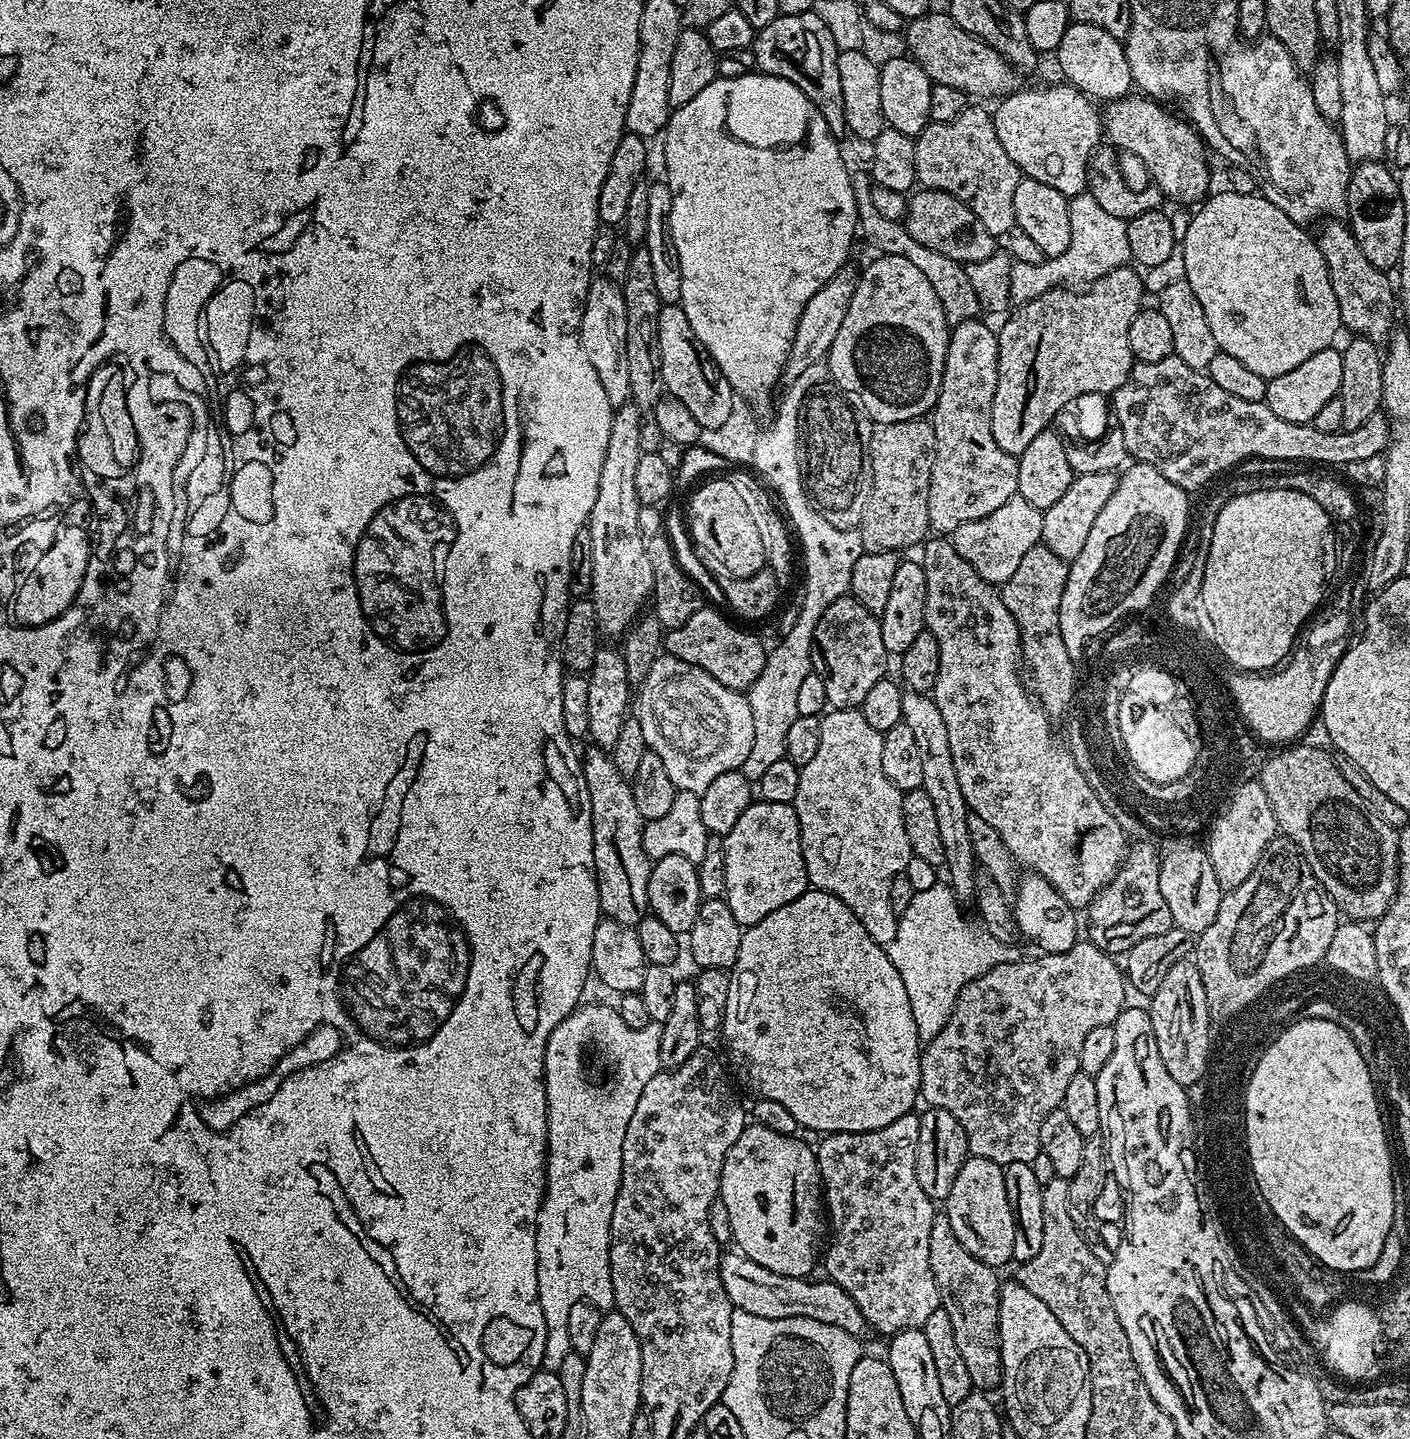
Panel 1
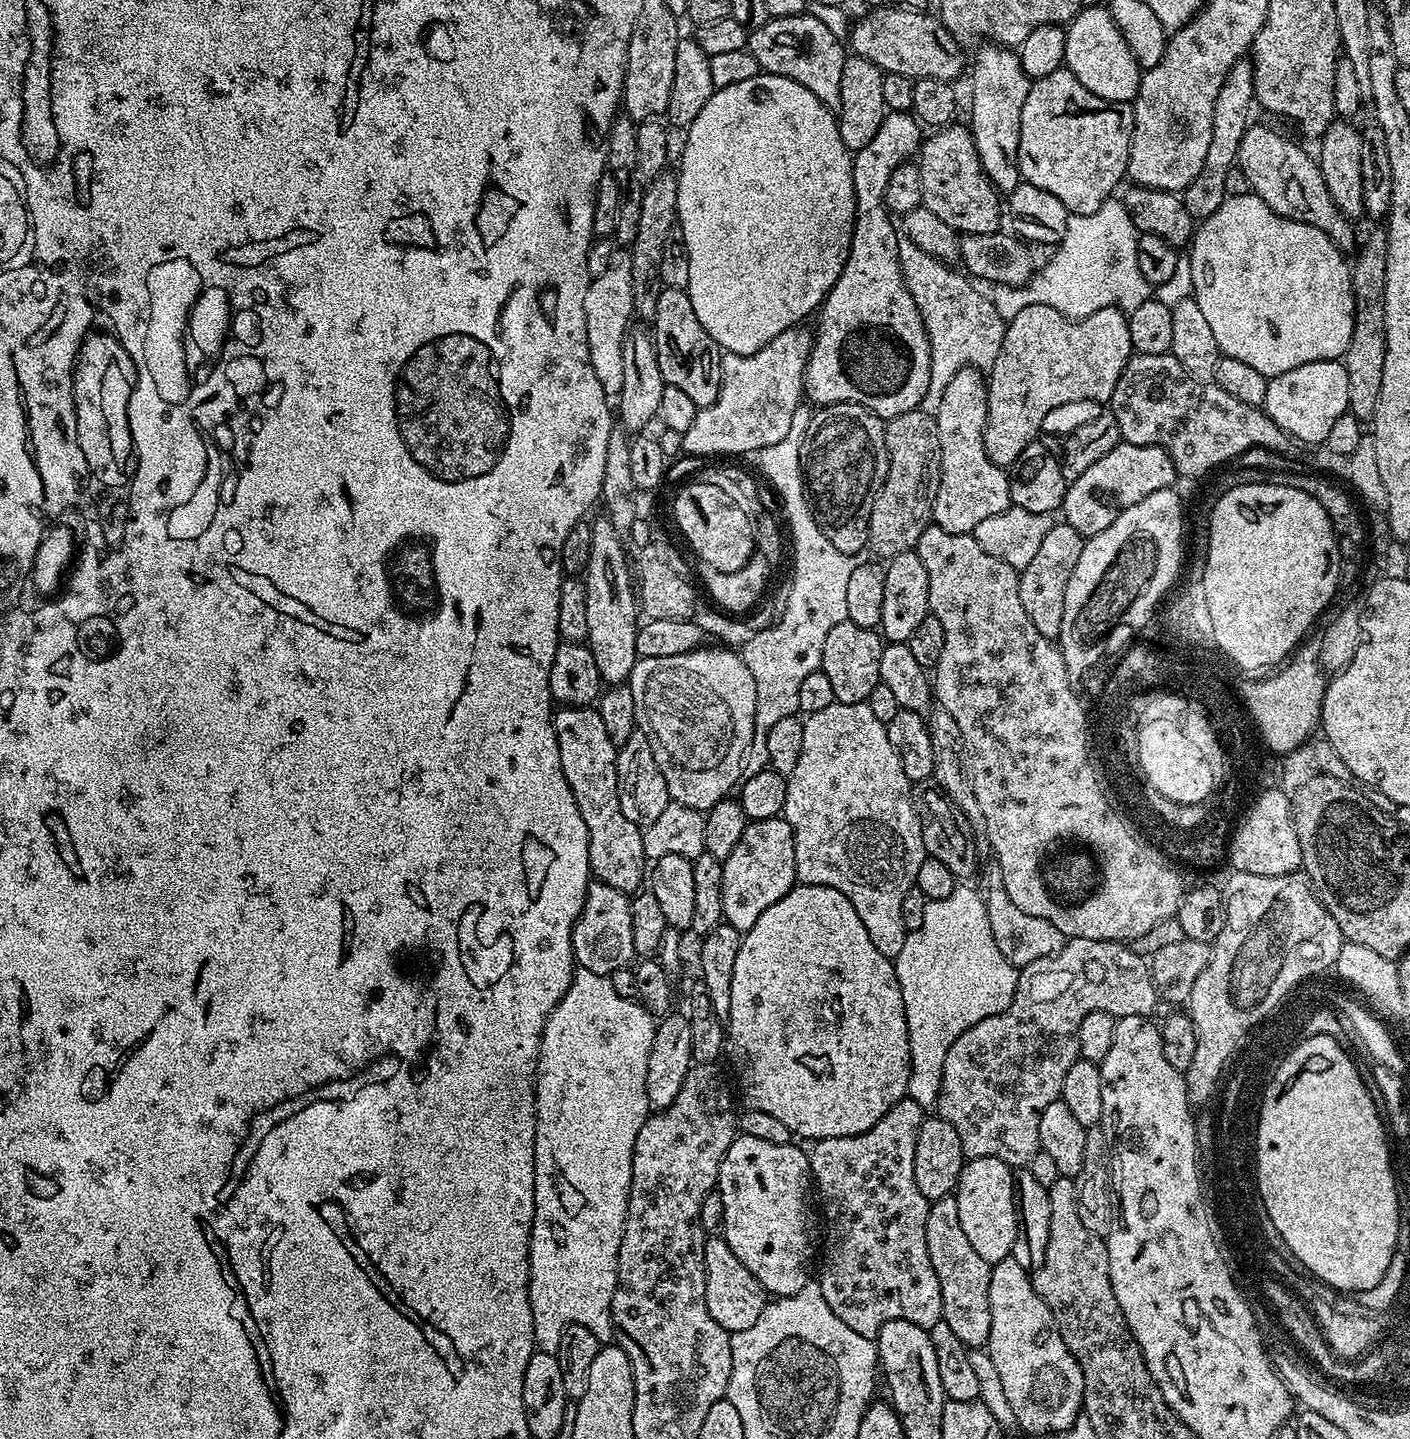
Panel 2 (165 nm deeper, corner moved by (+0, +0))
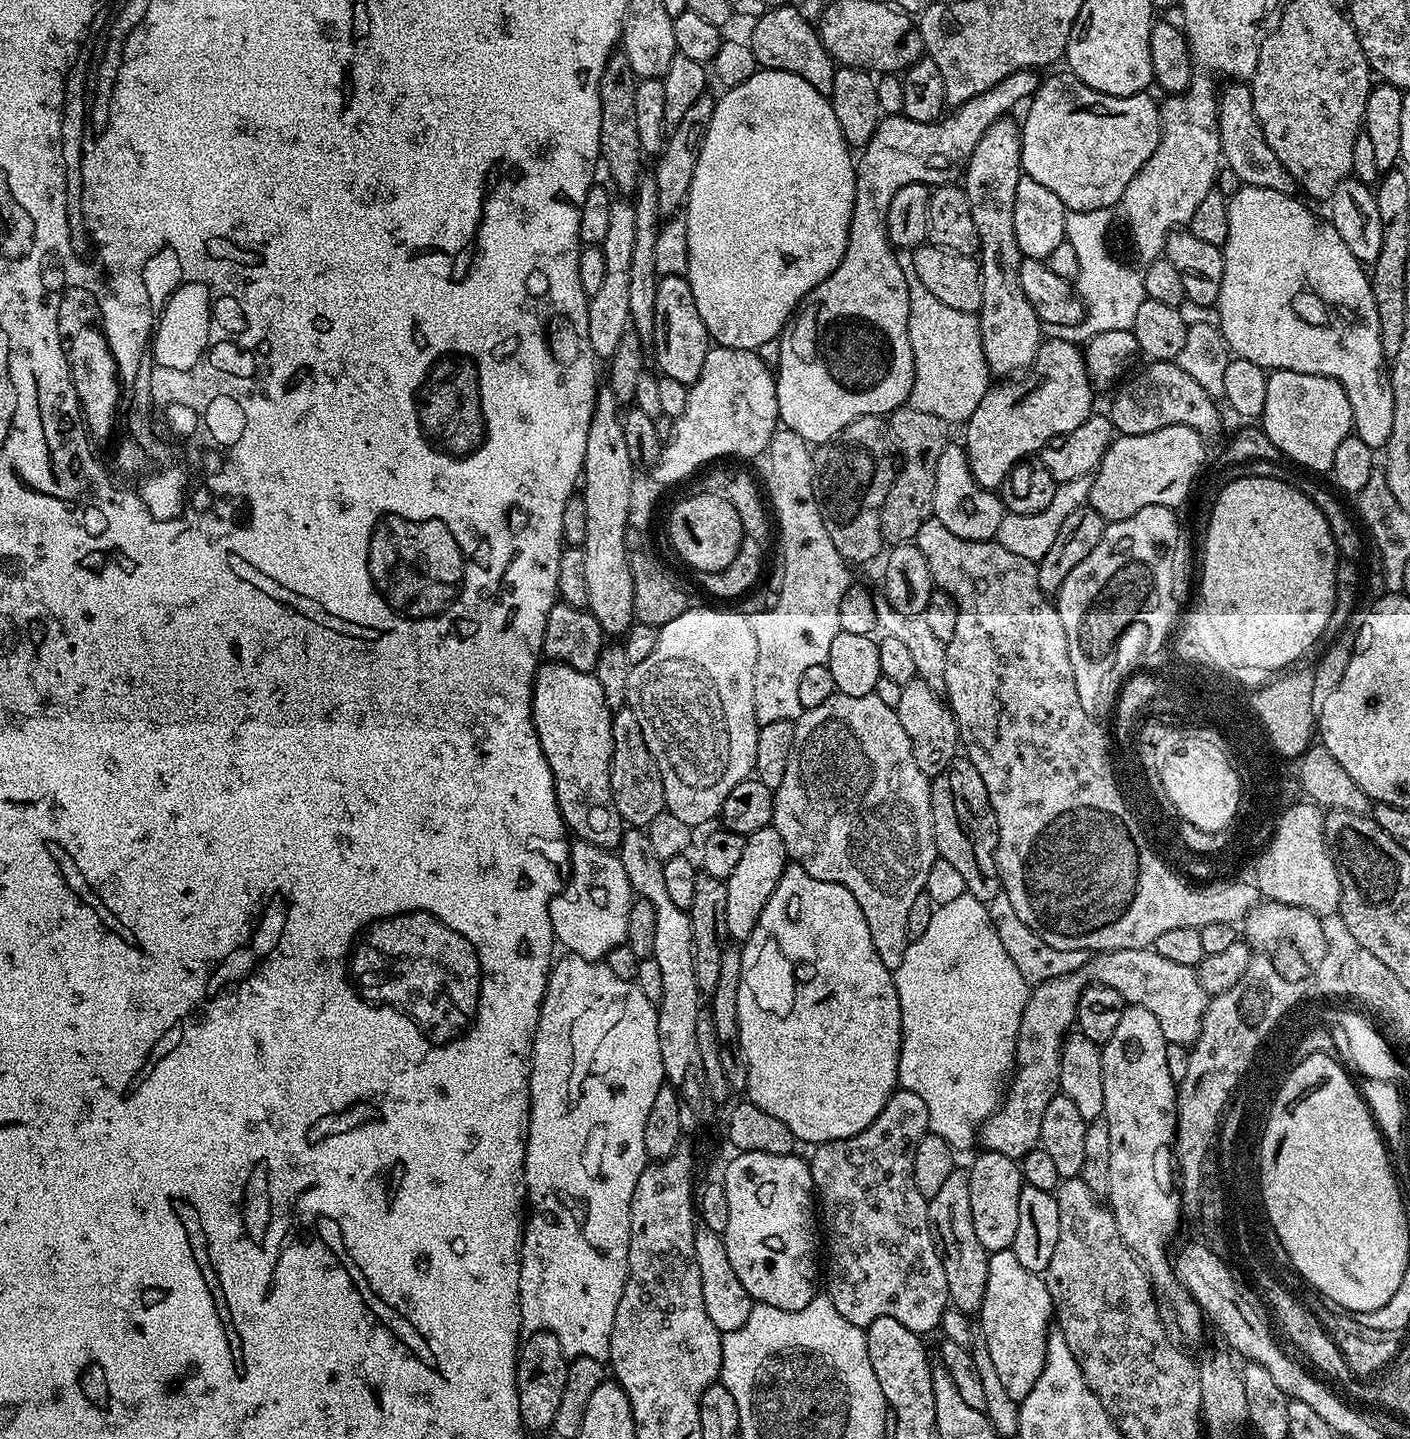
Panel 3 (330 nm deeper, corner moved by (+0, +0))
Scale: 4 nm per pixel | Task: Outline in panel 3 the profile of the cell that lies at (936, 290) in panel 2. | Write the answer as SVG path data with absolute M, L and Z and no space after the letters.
M901 251L898 255L898 266L902 266L902 274L906 274L906 282L910 290L910 322L908 333L910 334L910 350L914 350L914 386L908 395L907 407L914 410L922 410L922 414L934 414L934 418L942 418L949 425L966 422L970 414L982 402L990 387L990 373L988 363L982 350L982 334L980 333L979 315L962 310L954 310L940 302L926 286L919 281L915 274L912 252Z

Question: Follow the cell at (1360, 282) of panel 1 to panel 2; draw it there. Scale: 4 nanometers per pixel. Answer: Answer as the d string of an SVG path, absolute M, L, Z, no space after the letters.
M1253 123L1242 136L1236 164L1242 174L1246 174L1246 182L1250 182L1252 192L1262 198L1262 202L1266 202L1274 214L1294 222L1318 226L1318 230L1329 236L1341 250L1348 250L1352 243L1357 243L1352 233L1353 221L1344 216L1342 210L1338 210L1334 198L1330 198L1330 190L1326 190L1326 178L1322 178L1317 157L1313 153L1311 156L1290 137L1264 124Z

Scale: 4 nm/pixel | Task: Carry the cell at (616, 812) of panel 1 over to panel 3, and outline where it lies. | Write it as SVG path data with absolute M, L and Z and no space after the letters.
M555 662L541 663L532 682L532 725L538 734L542 754L550 766L554 778L556 801L560 807L560 818L567 831L573 832L576 840L585 840L609 850L619 849L625 830L624 819L614 806L614 794L610 790L610 762L612 761L612 713L598 686L598 678L591 672L574 670L574 666Z

